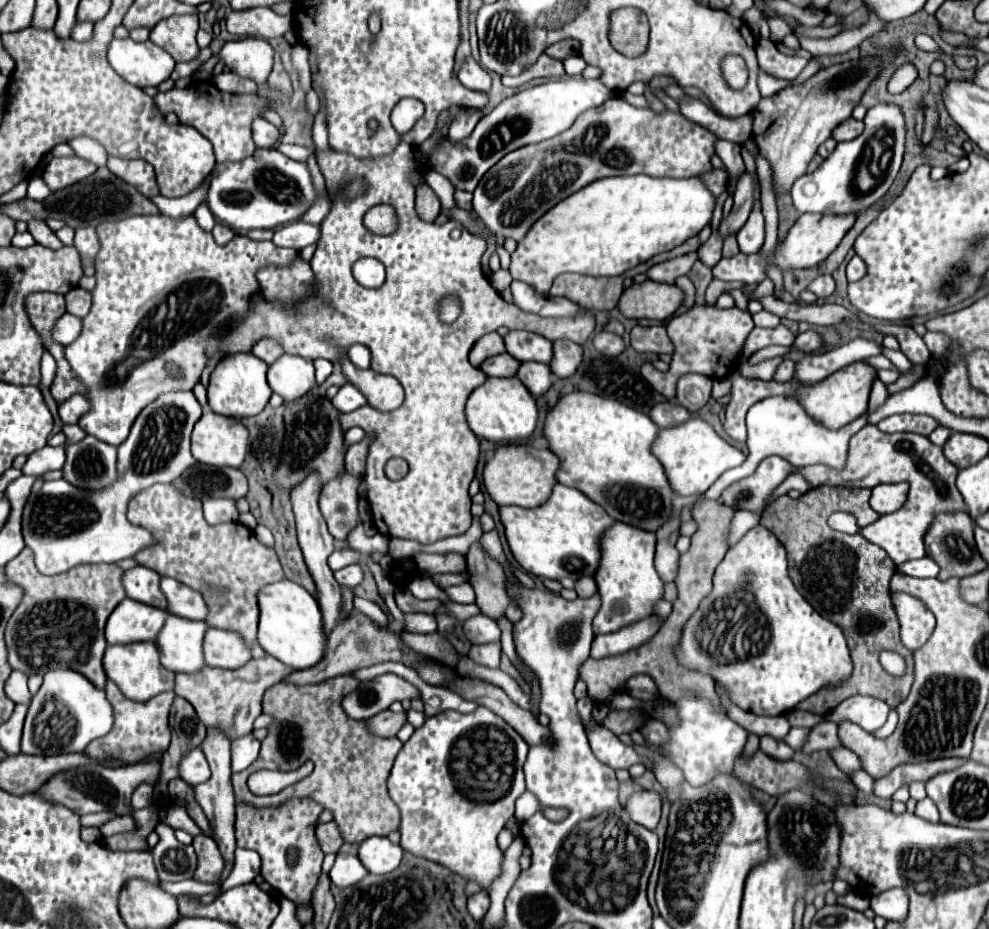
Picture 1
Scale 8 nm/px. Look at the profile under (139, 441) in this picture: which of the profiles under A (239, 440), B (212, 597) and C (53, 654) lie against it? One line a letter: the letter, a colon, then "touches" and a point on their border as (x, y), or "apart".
A: touches (190, 438)
B: touches (139, 525)
C: touches (63, 571)

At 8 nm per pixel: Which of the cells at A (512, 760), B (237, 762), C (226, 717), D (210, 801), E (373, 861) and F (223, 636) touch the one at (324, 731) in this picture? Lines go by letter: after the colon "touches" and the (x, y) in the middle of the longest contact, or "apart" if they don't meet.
A: touches (388, 790)
B: touches (253, 763)
C: touches (265, 691)
D: touches (231, 789)
E: touches (372, 836)
F: apart

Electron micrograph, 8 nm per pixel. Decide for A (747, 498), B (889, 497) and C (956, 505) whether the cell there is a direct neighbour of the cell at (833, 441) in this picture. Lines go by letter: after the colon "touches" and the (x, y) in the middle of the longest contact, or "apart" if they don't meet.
A: touches (756, 468)
B: apart
C: touches (846, 456)

